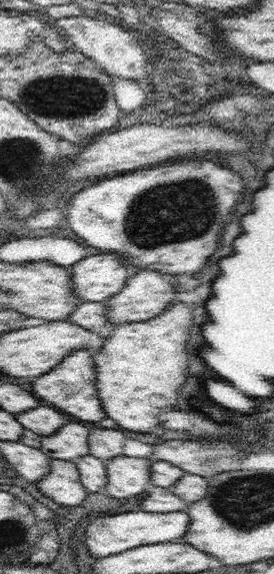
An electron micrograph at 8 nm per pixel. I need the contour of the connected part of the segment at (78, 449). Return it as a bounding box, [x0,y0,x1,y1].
[41,423,89,459]

